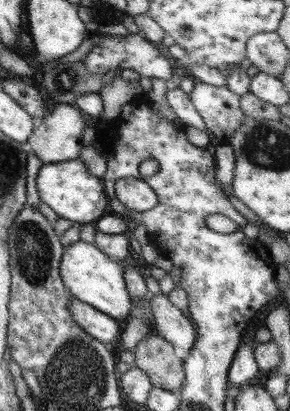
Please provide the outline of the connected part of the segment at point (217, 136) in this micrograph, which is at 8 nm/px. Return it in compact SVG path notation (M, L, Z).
M195 83L189 94L196 110L201 114L206 130L215 145L228 145L237 128L245 121L241 96L226 86Z

